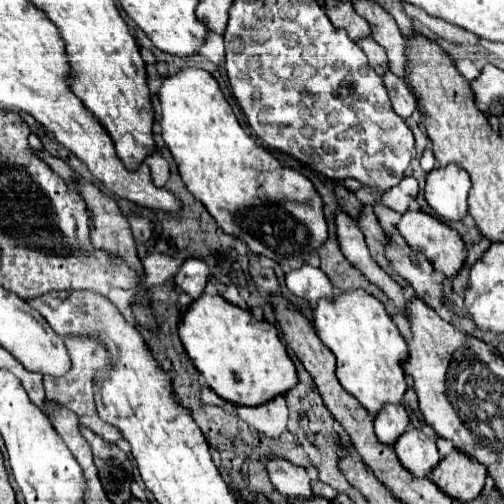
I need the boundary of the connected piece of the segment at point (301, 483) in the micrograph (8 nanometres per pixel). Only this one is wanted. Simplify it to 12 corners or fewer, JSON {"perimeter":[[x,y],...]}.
{"perimeter":[[282,458],[266,462],[274,488],[310,498],[310,476]]}

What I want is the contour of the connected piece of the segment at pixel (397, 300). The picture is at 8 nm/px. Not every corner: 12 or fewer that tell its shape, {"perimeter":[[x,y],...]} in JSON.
{"perimeter":[[336,212],[340,250],[406,316],[402,286],[370,256],[356,220]]}

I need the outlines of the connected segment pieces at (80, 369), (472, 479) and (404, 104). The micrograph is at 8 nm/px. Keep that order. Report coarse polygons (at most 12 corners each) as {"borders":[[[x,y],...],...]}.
{"borders":[[[64,338],[72,368],[44,376],[46,396],[78,414],[82,426],[118,444],[100,420],[92,380],[108,364],[98,340]],[[452,450],[430,472],[444,494],[478,498],[486,468]],[[390,70],[382,76],[394,112],[410,118],[416,98]]]}

